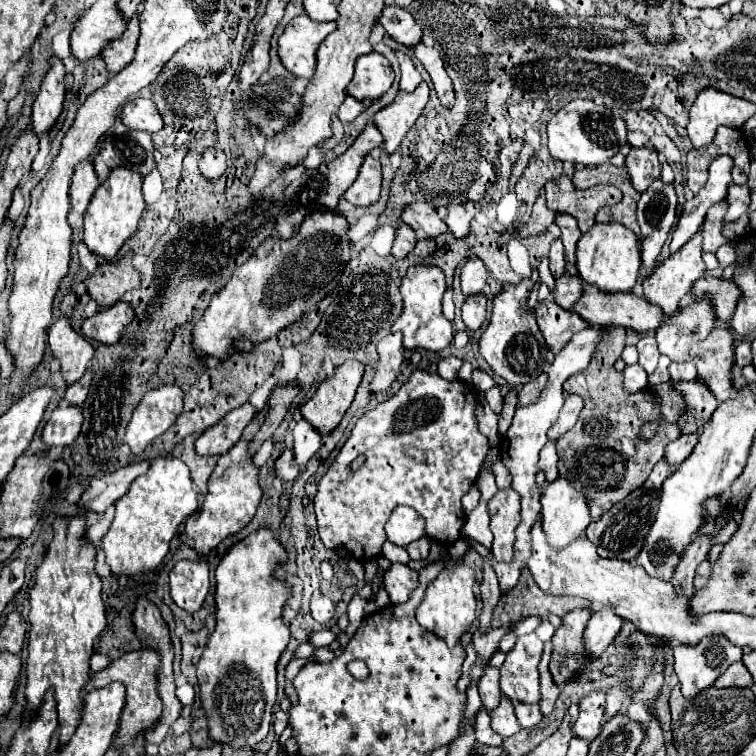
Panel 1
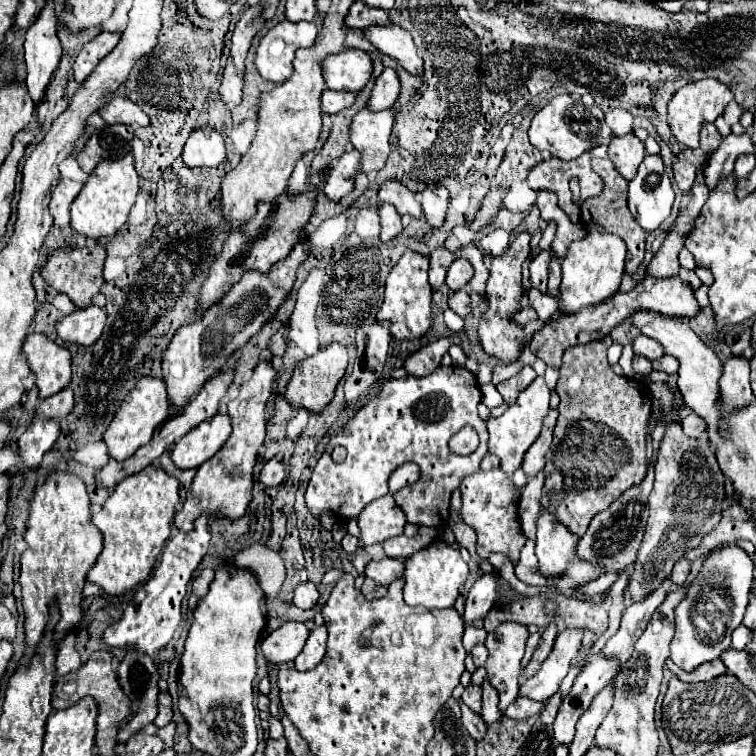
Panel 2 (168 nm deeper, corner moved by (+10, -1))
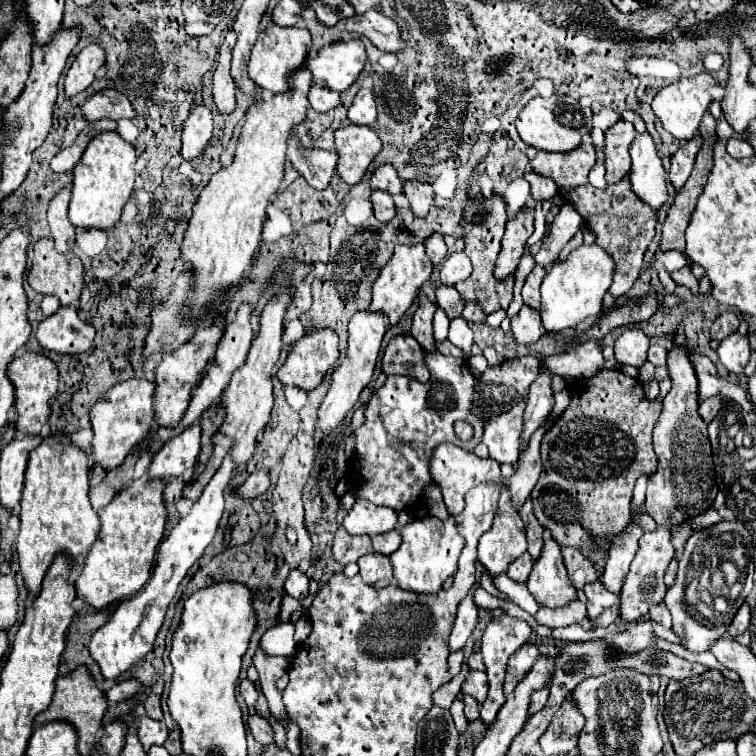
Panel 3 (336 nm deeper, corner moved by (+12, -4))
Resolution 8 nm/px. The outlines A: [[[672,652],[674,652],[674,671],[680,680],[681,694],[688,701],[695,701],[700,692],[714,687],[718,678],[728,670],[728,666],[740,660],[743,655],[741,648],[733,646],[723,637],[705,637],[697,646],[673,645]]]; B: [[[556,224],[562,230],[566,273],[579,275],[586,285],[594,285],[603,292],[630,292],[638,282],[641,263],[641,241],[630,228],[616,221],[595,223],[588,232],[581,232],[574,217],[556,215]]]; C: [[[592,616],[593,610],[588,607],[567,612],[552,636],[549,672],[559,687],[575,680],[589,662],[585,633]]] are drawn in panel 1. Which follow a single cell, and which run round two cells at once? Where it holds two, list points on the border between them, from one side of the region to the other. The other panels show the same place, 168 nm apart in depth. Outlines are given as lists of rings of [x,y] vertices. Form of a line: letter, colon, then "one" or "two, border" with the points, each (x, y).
A: one
B: two, border (582, 232), (577, 241), (575, 251), (575, 265), (578, 274)
C: one

